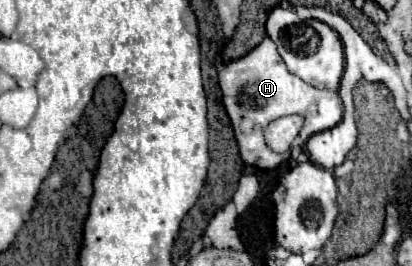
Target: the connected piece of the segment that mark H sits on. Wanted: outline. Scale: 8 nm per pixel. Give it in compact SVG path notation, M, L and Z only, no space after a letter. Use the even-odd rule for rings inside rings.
M265 38L259 46L255 46L247 56L223 66L219 70L219 86L223 92L223 104L231 118L235 138L239 142L241 158L243 162L263 168L263 170L275 170L281 162L289 158L289 152L275 154L267 148L263 132L269 122L281 118L299 114L303 118L303 128L299 136L295 138L293 146L303 146L309 136L323 132L325 128L333 128L342 119L343 106L337 92L320 90L305 84L303 80L295 78L283 64L283 58L277 52L275 42L271 38Z

